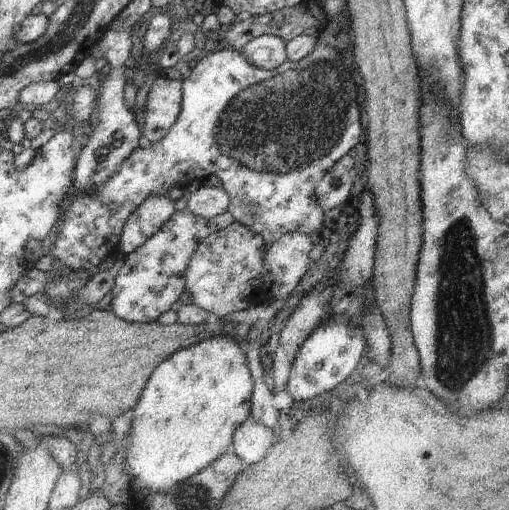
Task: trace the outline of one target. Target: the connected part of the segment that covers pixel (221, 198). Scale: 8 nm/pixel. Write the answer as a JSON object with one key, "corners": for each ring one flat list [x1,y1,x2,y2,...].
{"corners":[[203,187,194,193,187,192,188,207,196,215,206,221,209,218,217,218,219,214,225,214,233,204,232,196,227,190,218,187]]}

